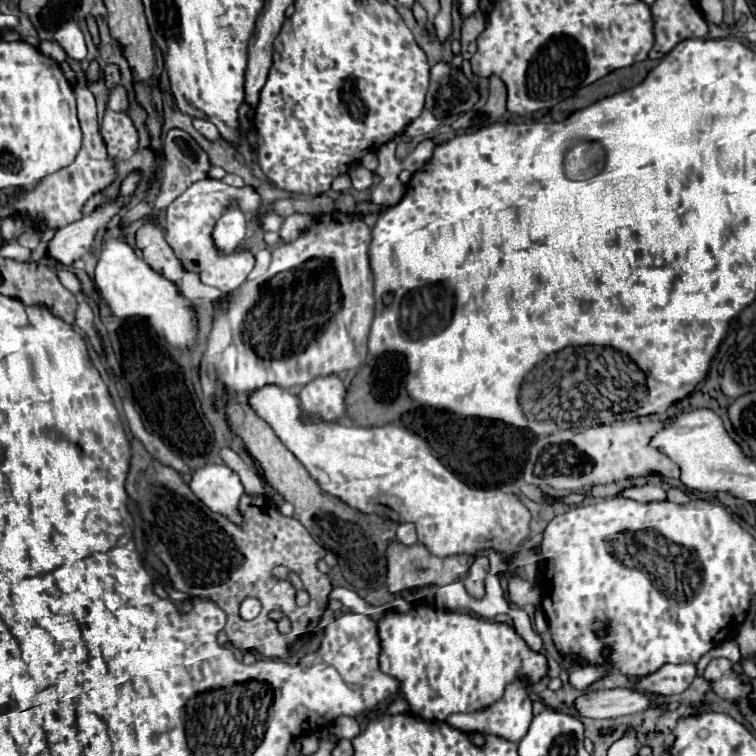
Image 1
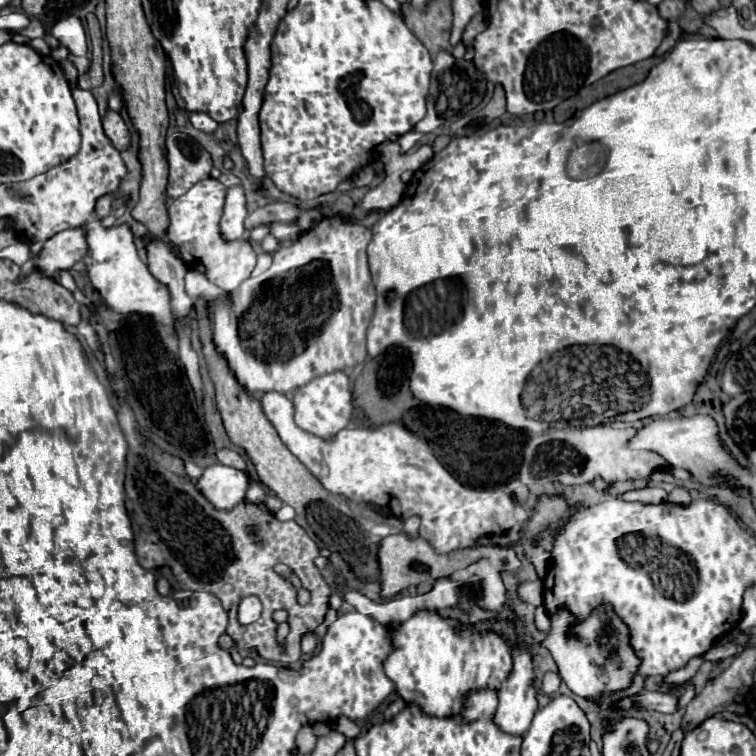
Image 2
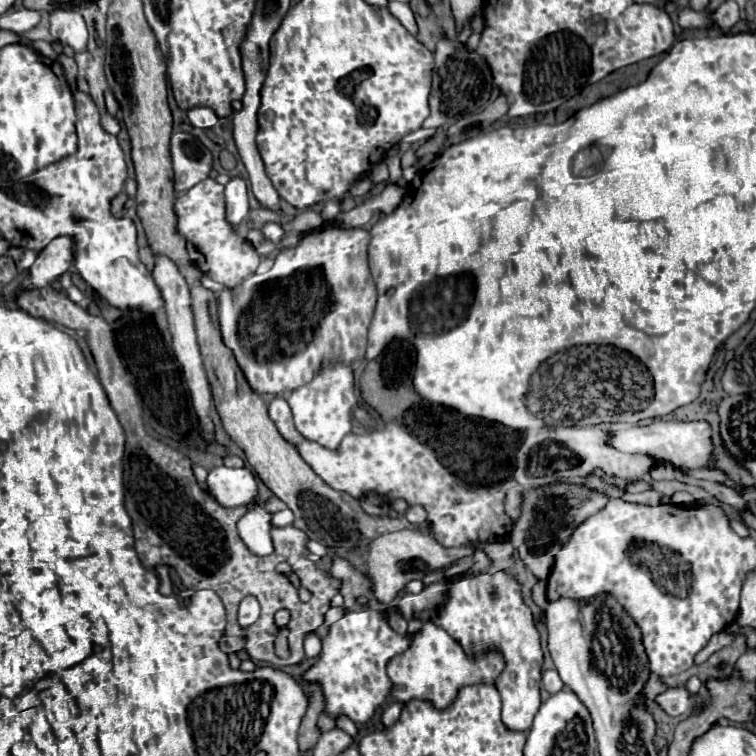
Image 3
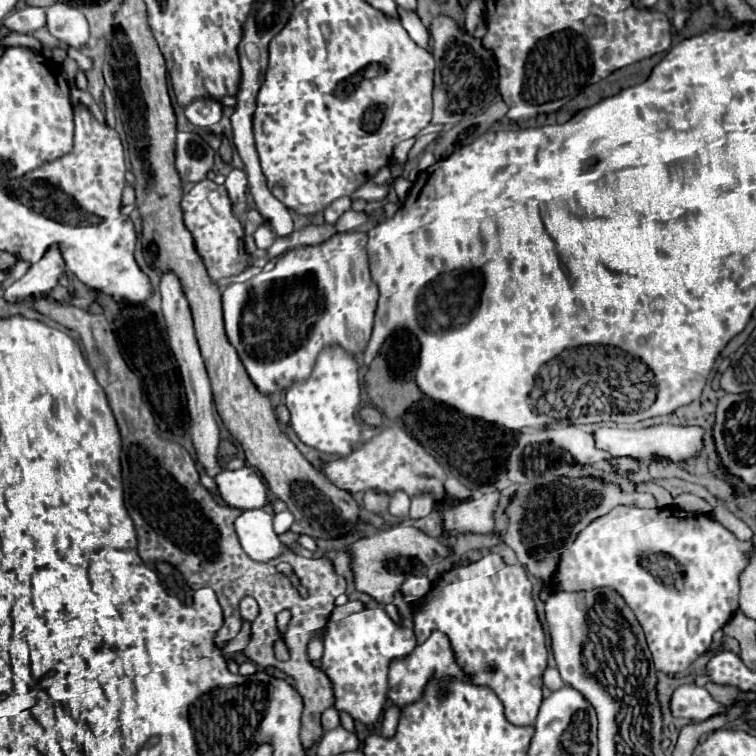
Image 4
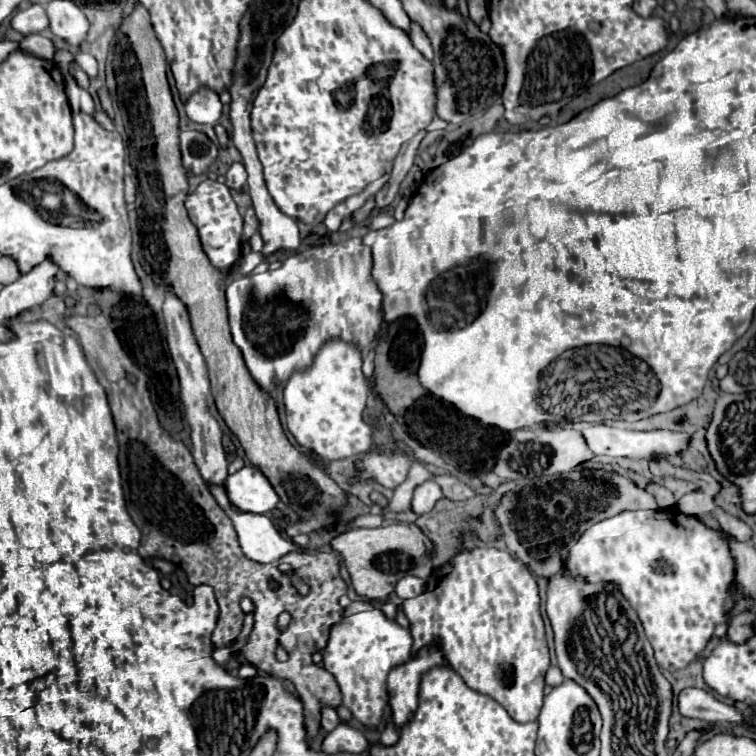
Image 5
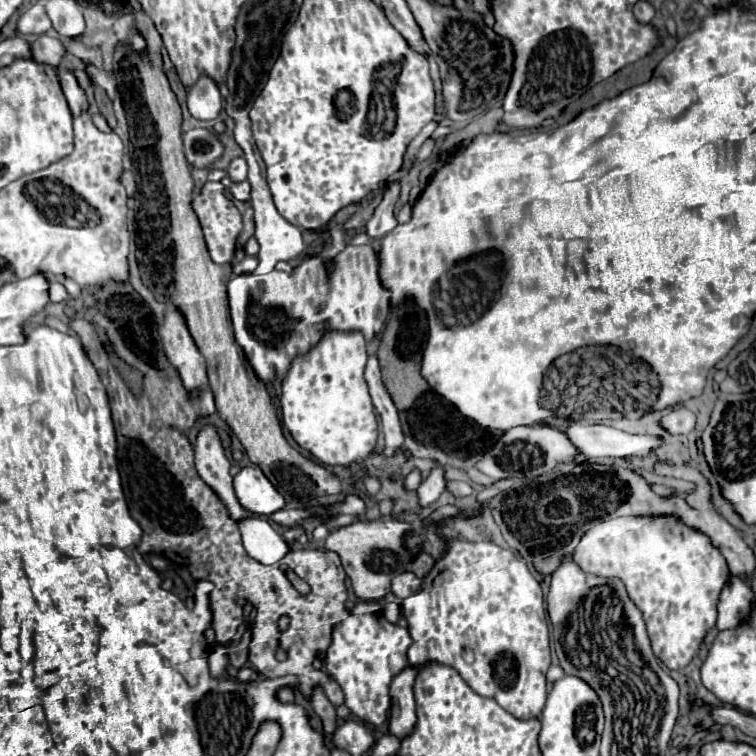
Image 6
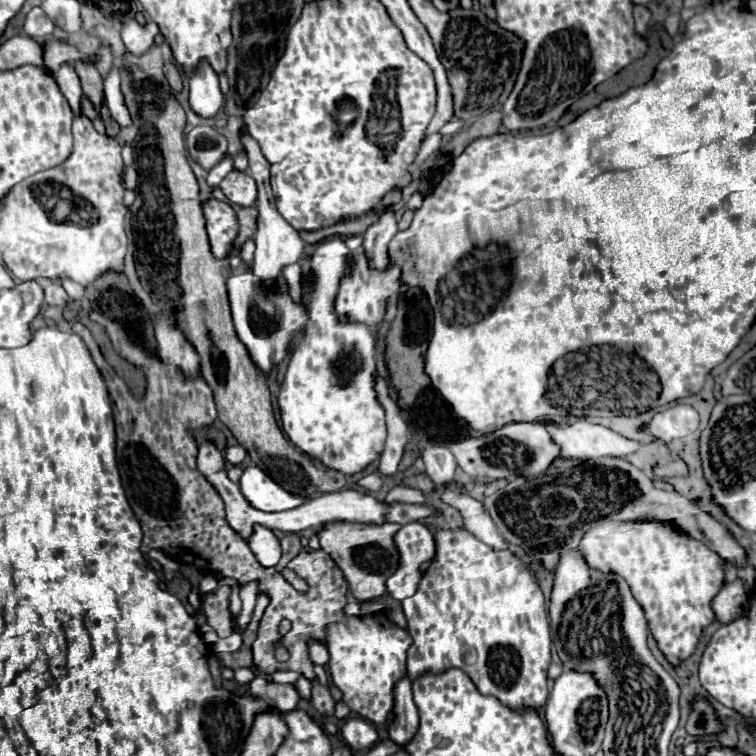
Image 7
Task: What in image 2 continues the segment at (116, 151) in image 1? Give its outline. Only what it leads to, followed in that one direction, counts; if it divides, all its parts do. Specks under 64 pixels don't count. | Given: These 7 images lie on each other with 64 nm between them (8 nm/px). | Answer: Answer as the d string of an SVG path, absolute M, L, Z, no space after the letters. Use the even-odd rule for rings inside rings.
M106 112L106 116L102 118L102 126L104 126L104 132L106 136L114 142L114 146L118 150L124 150L128 146L128 126L124 124L122 116L118 112Z

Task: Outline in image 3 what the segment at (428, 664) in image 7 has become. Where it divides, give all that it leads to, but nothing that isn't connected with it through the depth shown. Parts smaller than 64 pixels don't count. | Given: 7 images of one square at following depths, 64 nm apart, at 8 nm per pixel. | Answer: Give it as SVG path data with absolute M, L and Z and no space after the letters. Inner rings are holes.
M500 570L452 578L448 584L446 602L438 608L438 614L432 618L432 622L444 628L464 648L468 658L478 658L492 650L504 656L506 668L494 682L502 696L502 722L510 730L530 730L542 702L540 674L544 652L532 610L522 598L522 584L516 580L516 576Z

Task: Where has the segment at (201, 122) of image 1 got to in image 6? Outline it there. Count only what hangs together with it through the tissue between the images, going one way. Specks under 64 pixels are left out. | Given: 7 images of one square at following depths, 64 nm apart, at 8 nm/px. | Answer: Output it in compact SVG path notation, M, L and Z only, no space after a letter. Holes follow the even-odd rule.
M200 76L188 90L188 110L196 120L214 120L222 108L218 84L210 76Z

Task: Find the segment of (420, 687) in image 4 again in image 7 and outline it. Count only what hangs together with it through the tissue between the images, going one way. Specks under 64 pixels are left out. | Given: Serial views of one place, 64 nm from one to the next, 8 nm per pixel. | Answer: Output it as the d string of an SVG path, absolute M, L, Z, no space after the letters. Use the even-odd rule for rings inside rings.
M404 678L394 688L394 720L390 722L390 740L404 748L418 730L418 708L412 700L412 682Z

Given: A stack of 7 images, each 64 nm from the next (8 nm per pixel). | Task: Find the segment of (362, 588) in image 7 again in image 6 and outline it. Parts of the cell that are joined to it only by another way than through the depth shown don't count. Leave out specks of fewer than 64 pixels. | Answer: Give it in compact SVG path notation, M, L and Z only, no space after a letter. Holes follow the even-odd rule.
M384 500L379 503L380 516L376 520L364 520L364 522L354 522L348 526L342 526L334 532L328 534L324 546L330 552L336 552L342 560L342 566L352 582L354 594L360 600L380 600L388 590L390 590L390 580L404 572L412 570L418 572L418 578L424 578L428 570L434 564L434 558L430 554L422 554L412 560L412 556L406 552L402 546L402 536L412 528L408 522L394 520L392 518L393 501Z

